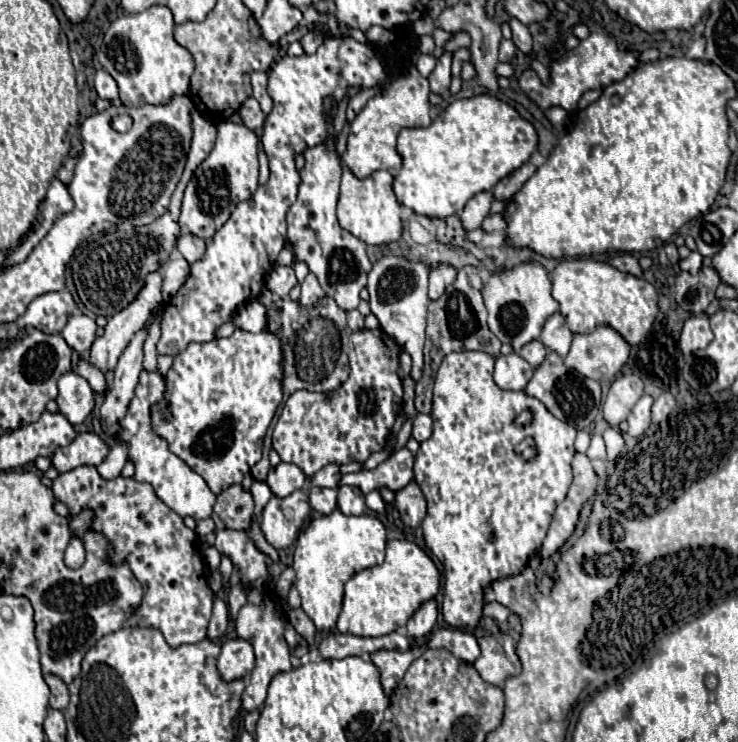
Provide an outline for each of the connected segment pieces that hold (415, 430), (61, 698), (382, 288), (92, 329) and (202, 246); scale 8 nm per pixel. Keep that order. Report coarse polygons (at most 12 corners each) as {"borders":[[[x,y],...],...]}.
{"borders":[[[418,414],[412,422],[412,436],[424,442],[432,434],[432,418]],[[54,674],[44,680],[50,692],[50,706],[64,710],[70,700],[66,684]],[[398,256],[368,276],[382,330],[422,376],[428,266]],[[70,316],[64,340],[70,348],[90,348],[96,322]],[[180,236],[178,250],[188,262],[204,258],[206,242],[198,236]]]}

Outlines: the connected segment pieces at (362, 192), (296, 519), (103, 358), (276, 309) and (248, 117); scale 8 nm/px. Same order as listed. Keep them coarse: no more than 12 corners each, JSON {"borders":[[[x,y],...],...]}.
{"borders":[[[342,172],[338,222],[370,246],[402,236],[392,174]],[[296,490],[272,496],[260,530],[268,544],[284,550],[298,538],[312,508]],[[162,268],[134,304],[108,320],[88,362],[110,372],[132,336],[162,304]],[[324,296],[304,308],[274,298],[282,403],[254,480],[270,470],[272,432],[292,392],[332,394],[348,378],[346,312]],[[254,98],[242,104],[238,114],[250,130],[262,128],[264,112]]]}

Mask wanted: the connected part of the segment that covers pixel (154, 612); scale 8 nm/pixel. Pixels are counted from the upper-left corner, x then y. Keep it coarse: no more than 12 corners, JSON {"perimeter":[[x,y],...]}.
{"perimeter":[[96,468],[60,474],[70,516],[144,586],[136,626],[206,638],[200,538],[156,496]]}

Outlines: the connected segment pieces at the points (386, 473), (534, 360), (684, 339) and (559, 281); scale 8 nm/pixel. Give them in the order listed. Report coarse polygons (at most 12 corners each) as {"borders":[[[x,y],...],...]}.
{"borders":[[[400,448],[374,470],[340,478],[338,486],[384,484],[392,492],[412,482],[414,456]],[[542,342],[526,344],[520,354],[532,368],[544,362]],[[706,314],[690,316],[680,334],[682,354],[706,348],[714,338]],[[562,260],[552,296],[572,334],[604,324],[630,346],[658,314],[650,282]]]}

